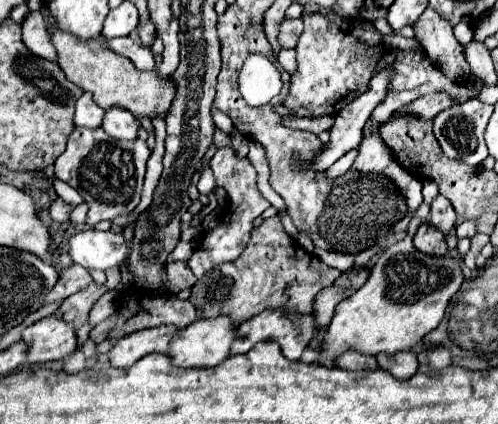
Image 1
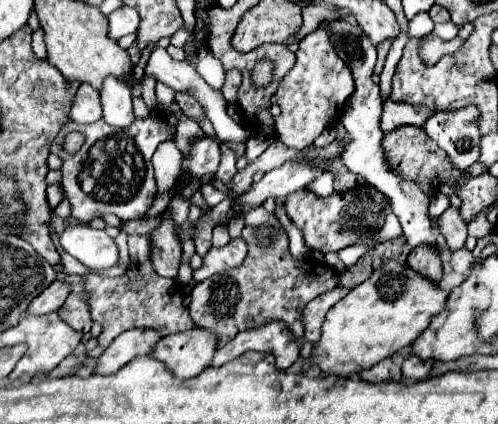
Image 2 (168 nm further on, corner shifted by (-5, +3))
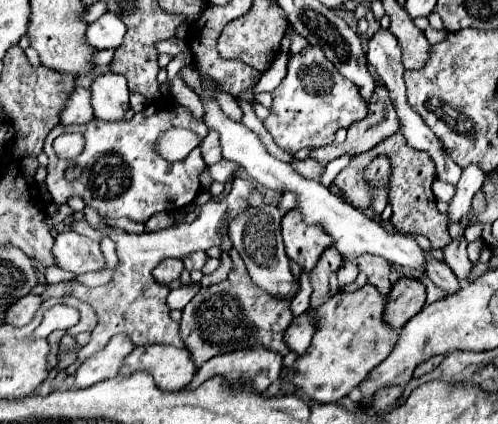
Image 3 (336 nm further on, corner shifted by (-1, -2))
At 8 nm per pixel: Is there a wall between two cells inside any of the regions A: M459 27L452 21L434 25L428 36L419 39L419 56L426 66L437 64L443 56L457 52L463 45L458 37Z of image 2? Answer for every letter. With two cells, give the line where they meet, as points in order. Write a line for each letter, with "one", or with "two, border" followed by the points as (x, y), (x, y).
A: two, border (431, 33), (446, 40), (457, 37)

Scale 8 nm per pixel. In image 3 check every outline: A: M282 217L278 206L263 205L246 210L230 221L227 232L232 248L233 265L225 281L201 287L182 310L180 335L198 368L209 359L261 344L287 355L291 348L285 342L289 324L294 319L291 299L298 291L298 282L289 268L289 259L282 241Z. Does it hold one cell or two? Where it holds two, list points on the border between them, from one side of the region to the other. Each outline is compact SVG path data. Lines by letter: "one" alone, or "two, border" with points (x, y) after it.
A: two, border (232, 248), (238, 253), (250, 278), (266, 292), (275, 296), (292, 296)

